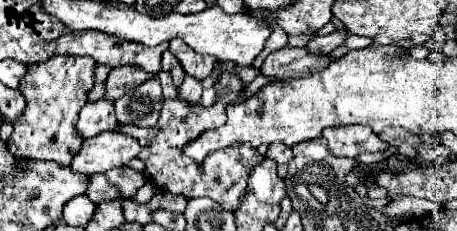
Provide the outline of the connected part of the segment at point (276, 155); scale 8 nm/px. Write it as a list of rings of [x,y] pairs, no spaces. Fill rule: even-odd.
[[[273,143],[273,145],[267,149],[267,157],[271,157],[271,159],[277,161],[277,165],[279,165],[279,177],[285,179],[285,175],[287,175],[287,165],[289,165],[289,161],[291,161],[291,157],[293,157],[293,151],[291,151],[287,145],[283,145],[283,143]]]

